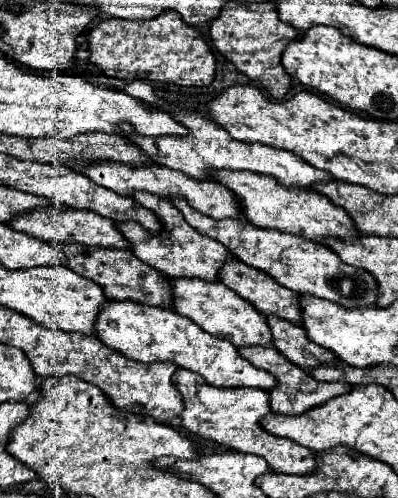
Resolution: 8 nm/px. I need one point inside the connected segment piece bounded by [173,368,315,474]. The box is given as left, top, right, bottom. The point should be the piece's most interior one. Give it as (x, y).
(230, 416)

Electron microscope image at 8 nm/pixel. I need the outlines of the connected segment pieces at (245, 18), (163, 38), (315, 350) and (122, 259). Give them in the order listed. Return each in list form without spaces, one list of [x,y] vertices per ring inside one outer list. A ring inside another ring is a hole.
[[[273,2],[269,4],[227,4],[221,10],[221,16],[211,24],[211,42],[213,46],[231,60],[239,72],[249,76],[251,80],[261,82],[273,98],[281,100],[291,86],[291,76],[283,72],[281,54],[289,42],[299,40],[301,32],[291,24],[285,24],[277,16],[277,8]]]
[[[163,12],[159,18],[147,22],[105,18],[89,32],[89,50],[91,50],[91,62],[113,78],[171,82],[177,86],[209,86],[215,80],[215,58],[209,44],[201,38],[201,34],[193,26],[185,24],[181,16],[177,16],[177,12]]]
[[[267,316],[267,324],[273,334],[273,348],[279,350],[301,370],[315,368],[317,364],[327,364],[329,360],[337,360],[333,358],[333,352],[309,342],[301,326],[291,324],[279,316]]]
[[[57,242],[57,248],[65,254],[65,266],[75,274],[89,278],[101,286],[103,294],[109,300],[133,300],[147,306],[165,306],[171,308],[171,286],[167,276],[153,270],[149,264],[141,262],[127,248],[89,248],[75,242]]]

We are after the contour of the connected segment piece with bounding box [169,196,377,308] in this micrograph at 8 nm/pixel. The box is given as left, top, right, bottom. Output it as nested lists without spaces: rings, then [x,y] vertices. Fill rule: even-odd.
[[[181,196],[169,198],[185,216],[187,224],[191,224],[199,234],[215,238],[221,242],[237,260],[243,264],[267,272],[277,284],[297,292],[297,294],[311,294],[317,298],[325,298],[337,304],[343,304],[345,308],[357,308],[357,306],[375,306],[377,290],[375,290],[375,280],[369,276],[369,272],[347,266],[331,248],[305,240],[301,236],[269,230],[269,228],[257,228],[245,220],[237,218],[223,218],[213,224],[213,218],[193,210]]]

